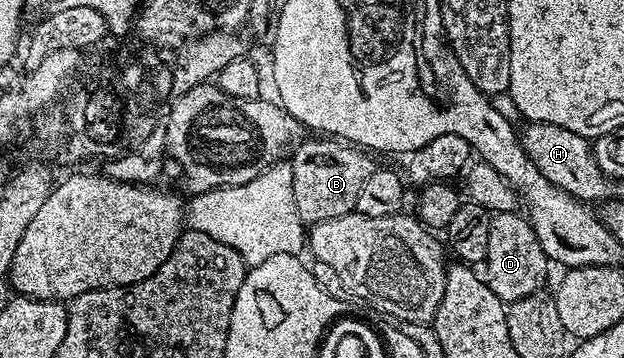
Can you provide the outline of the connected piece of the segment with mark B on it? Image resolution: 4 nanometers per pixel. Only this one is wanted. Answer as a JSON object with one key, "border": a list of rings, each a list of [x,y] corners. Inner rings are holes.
{"border":[[[310,136],[298,145],[289,159],[292,168],[292,196],[296,196],[296,212],[307,227],[315,226],[324,220],[355,213],[354,205],[360,196],[360,187],[364,184],[364,180],[368,180],[368,176],[372,176],[376,168],[376,162],[369,157],[373,158],[363,149],[330,136]]]}

